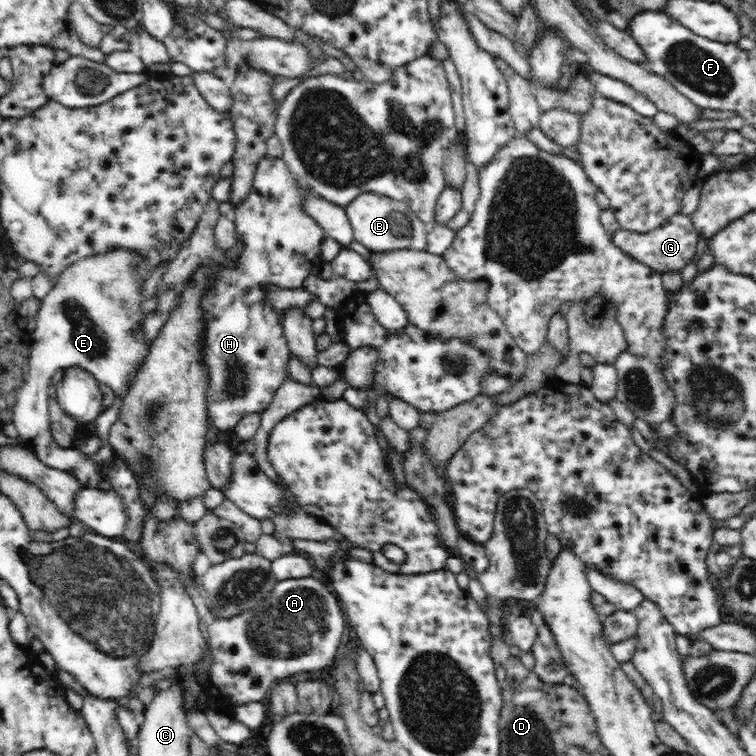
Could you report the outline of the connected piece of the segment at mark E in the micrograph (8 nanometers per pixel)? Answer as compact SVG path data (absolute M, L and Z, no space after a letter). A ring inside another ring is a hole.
M110 247L105 253L96 253L68 265L36 312L36 328L29 348L29 375L16 393L12 420L21 443L42 463L71 470L83 487L105 486L100 464L84 453L63 451L51 437L47 389L56 370L80 367L92 373L99 383L110 386L115 398L124 394L151 348L144 341L142 323L147 313L142 308L145 301L142 290L152 271L150 261L140 253L124 247Z

